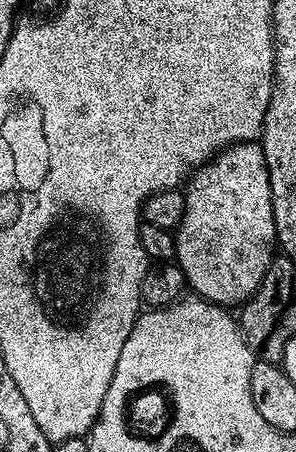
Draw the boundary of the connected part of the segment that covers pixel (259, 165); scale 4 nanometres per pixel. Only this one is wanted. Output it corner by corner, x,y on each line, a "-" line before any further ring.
260,143
231,144
228,148
218,152
208,164
204,164
203,167
196,169
192,173
191,179
188,181
183,193
185,196
185,213
182,216
181,223
175,229
175,262
183,270
186,285
190,289
194,288
197,291
194,293
200,299
207,300
211,304
219,304
226,310
233,310
233,307
236,309
238,306
244,306
259,290
259,286
263,282
263,278
273,261
275,249
278,247
277,227
275,226
273,203
271,202
271,182
267,174
267,158
263,154

